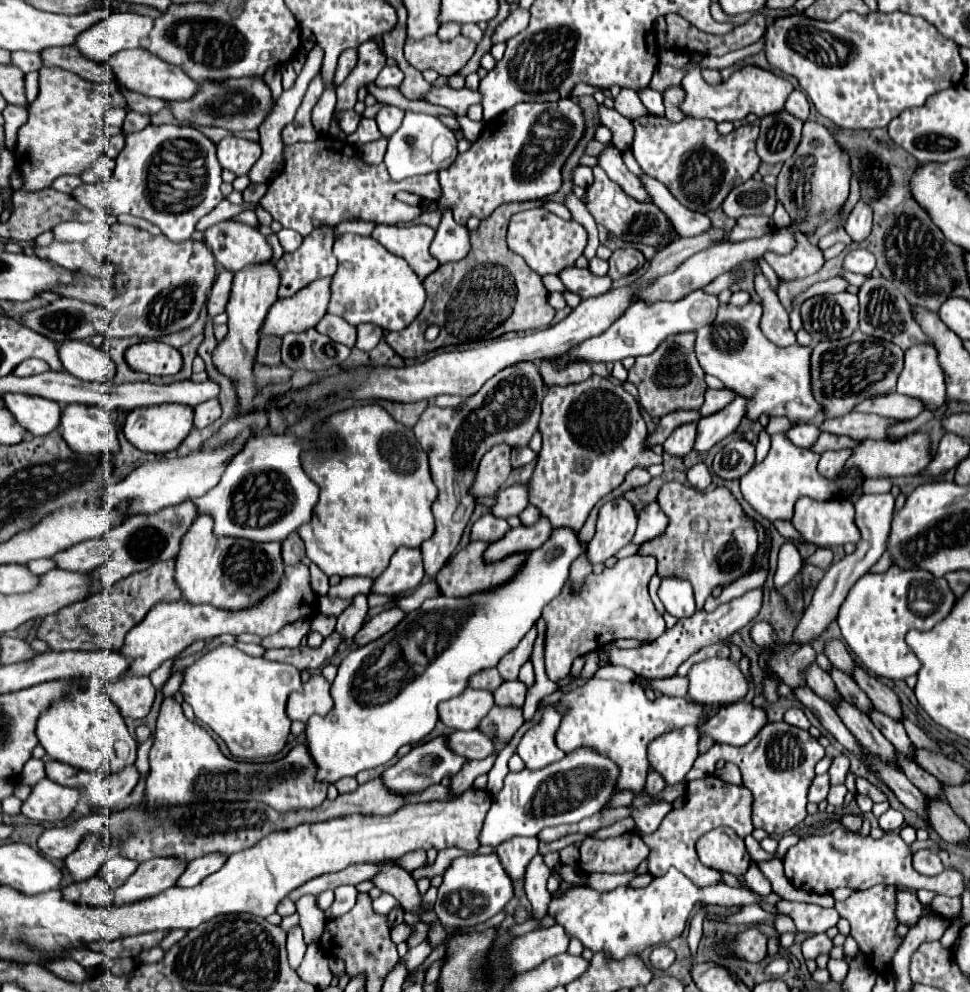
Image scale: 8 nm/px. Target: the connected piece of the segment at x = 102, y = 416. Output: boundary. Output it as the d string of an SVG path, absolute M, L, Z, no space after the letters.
M68 404L62 410L60 434L76 452L116 452L118 432L116 424L100 406Z

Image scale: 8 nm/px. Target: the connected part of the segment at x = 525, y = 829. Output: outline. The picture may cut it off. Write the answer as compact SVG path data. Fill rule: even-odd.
M580 748L580 752L572 752L572 756L566 754L564 760L542 770L524 768L522 772L510 772L504 780L504 788L494 796L496 800L492 800L478 838L480 846L496 848L514 836L538 836L538 832L548 826L576 824L600 812L612 796L616 776L616 764L604 756L596 756L590 748Z

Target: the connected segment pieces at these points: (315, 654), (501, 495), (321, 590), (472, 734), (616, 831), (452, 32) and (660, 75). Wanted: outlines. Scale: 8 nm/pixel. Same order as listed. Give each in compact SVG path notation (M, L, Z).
M332 632L322 648L312 650L308 646L298 646L298 648L278 648L278 650L266 650L264 658L272 660L272 662L284 662L284 664L292 664L298 670L316 670L320 668L326 660L330 660L340 644L340 636L336 636L336 632Z
M514 484L498 492L498 502L492 506L492 514L500 518L518 516L528 504L528 484Z
M316 564L309 565L309 571L311 576L311 587L318 596L324 596L324 594L328 594L328 576L324 574L324 572L320 572L318 568L316 568Z
M478 730L452 732L450 746L454 752L458 752L460 756L464 754L470 760L482 760L482 758L494 754L494 742Z
M628 817L616 822L615 824L602 828L596 832L589 833L588 835L595 839L606 839L609 837L616 837L626 832L634 830L635 824L632 818Z
M449 22L440 27L437 34L440 40L450 41L460 34L461 28L462 24Z
M660 64L648 84L648 88L654 88L658 92L664 92L666 88L672 88L672 86L678 86L682 82L682 78L686 76L688 68L686 70L678 70L678 68L672 68L672 66L666 66L666 64Z

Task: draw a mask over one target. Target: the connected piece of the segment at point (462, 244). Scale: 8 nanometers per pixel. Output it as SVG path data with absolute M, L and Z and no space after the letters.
M444 212L440 226L436 228L436 238L430 246L432 256L440 262L456 262L466 256L470 250L470 230L454 222L450 212Z

